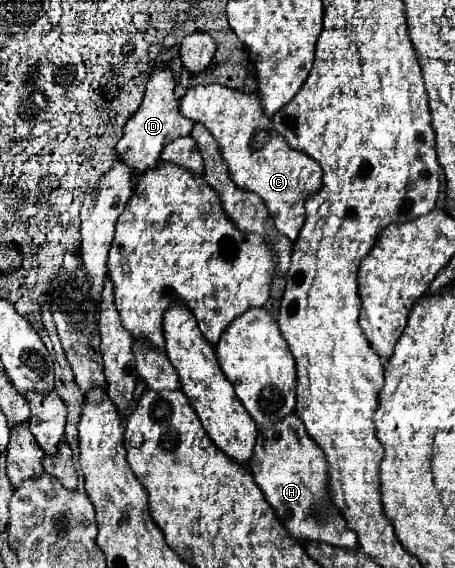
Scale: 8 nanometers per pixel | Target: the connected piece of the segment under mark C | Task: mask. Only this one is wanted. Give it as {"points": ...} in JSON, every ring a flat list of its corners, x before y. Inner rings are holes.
{"points":[[195,85,195,87,189,87,185,97,181,99,181,113,191,121,203,123,213,133,213,137,217,139,217,143,221,147,223,159,229,165,229,173,231,173,231,179,235,181,235,185,261,195,261,199,265,201,269,213,275,221,275,227,283,235,287,235,291,241,295,241,303,227,303,221,305,221,305,201,307,201,307,197,311,197,311,193,317,193,317,189,321,187,323,169,315,159,311,159,309,155,305,155,297,149,291,149,287,145,287,141,281,137,281,133,273,127,271,117,265,115,259,93,243,93,243,91,237,91,231,87,223,87,223,85,205,85,205,87]]}

